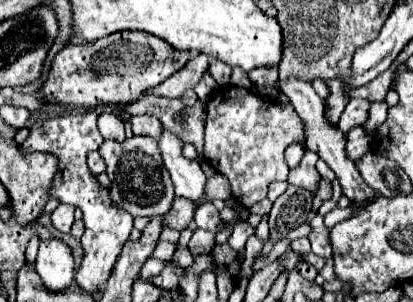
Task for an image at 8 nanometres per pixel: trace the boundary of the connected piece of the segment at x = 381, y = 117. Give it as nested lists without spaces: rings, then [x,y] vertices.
[[[373,102],[371,106],[371,116],[367,120],[367,124],[363,126],[365,130],[375,130],[379,124],[383,124],[387,118],[387,104],[385,102]]]

